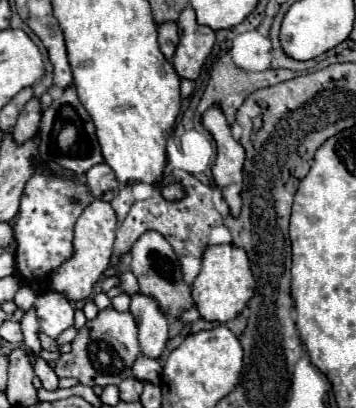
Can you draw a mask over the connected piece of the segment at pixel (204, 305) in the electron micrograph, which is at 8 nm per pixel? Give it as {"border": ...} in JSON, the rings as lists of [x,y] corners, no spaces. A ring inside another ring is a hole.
{"border":[[[235,244],[209,246],[203,254],[203,268],[193,282],[193,300],[197,304],[199,314],[209,322],[229,322],[241,314],[253,294],[255,280],[245,250]]]}

